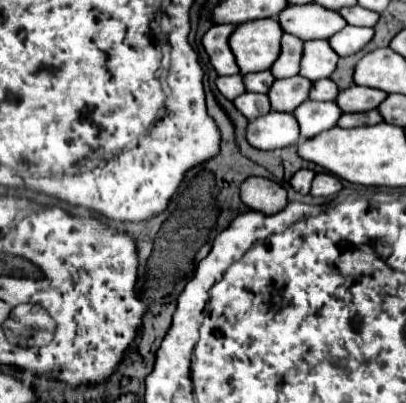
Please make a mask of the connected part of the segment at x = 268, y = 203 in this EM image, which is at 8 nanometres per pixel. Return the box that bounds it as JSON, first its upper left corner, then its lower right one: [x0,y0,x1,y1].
[241,178,287,214]

